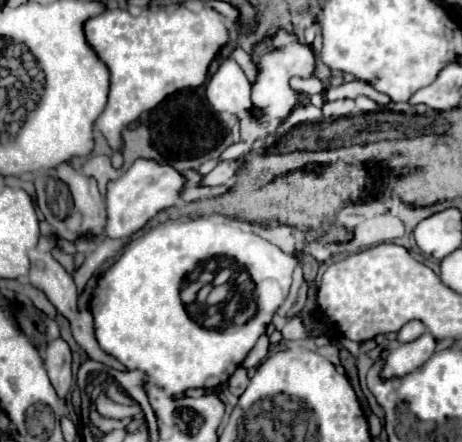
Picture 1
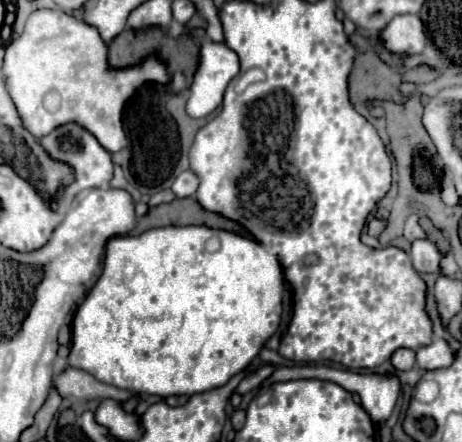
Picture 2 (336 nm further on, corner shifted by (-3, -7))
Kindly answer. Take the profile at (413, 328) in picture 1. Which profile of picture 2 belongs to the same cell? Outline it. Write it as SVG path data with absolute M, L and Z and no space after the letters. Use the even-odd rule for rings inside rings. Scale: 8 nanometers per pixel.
M397 349L393 355L391 355L391 363L397 371L407 371L415 365L415 351L413 349Z

